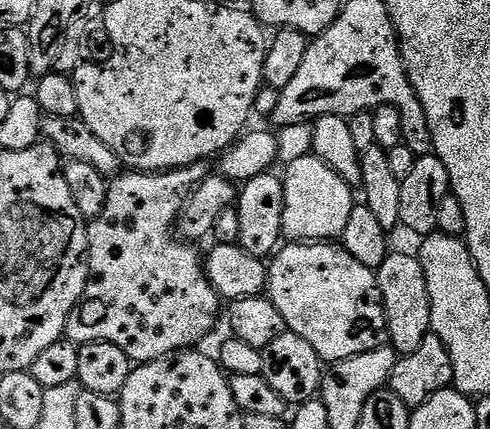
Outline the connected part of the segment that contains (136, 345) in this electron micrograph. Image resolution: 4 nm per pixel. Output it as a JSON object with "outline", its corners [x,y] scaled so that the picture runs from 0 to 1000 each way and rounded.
{"outline":[[[431,371],[361,389],[355,399],[302,403],[261,396],[218,429],[214,487],[178,520],[178,629],[182,648],[161,706],[141,730],[133,788],[139,800],[229,800],[282,851],[320,841],[355,818],[396,811],[439,762],[451,699],[422,643],[416,597],[404,573],[361,552],[365,494],[400,427],[433,406]]]}

